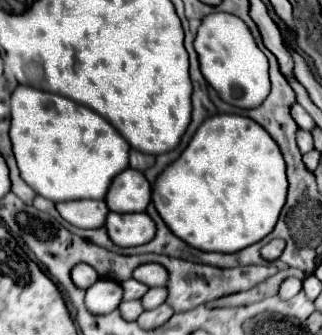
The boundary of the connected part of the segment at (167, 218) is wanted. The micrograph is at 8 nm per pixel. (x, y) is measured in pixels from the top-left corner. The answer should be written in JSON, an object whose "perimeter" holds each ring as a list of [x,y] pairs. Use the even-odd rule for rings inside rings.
{"perimeter":[[[221,113],[207,117],[199,125],[185,151],[161,171],[151,187],[153,205],[173,235],[177,235],[181,241],[195,249],[219,253],[241,251],[269,235],[285,205],[285,197],[285,161],[277,143],[255,121],[241,115]]]}

